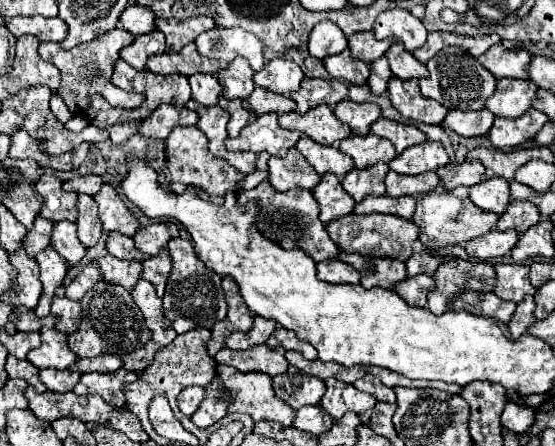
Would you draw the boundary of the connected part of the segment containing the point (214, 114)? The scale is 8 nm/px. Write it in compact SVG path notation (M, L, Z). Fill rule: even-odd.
M193 99L187 103L187 107L199 115L197 127L209 137L209 151L217 157L227 159L229 151L225 149L225 139L227 139L225 127L229 121L229 113L225 109L221 109L219 105L215 105L215 107L197 105L197 101L193 101Z

